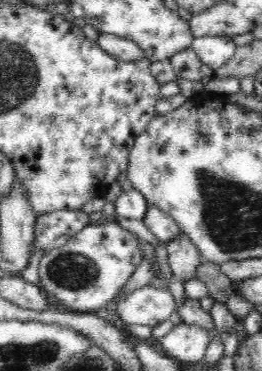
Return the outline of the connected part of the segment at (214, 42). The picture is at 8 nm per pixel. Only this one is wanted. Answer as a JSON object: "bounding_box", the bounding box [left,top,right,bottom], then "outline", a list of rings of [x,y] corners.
{"bounding_box":[192,35,237,69],"outline":[[[211,35],[207,38],[194,38],[192,50],[197,57],[211,69],[219,69],[235,56],[237,46],[230,38],[223,35]]]}

